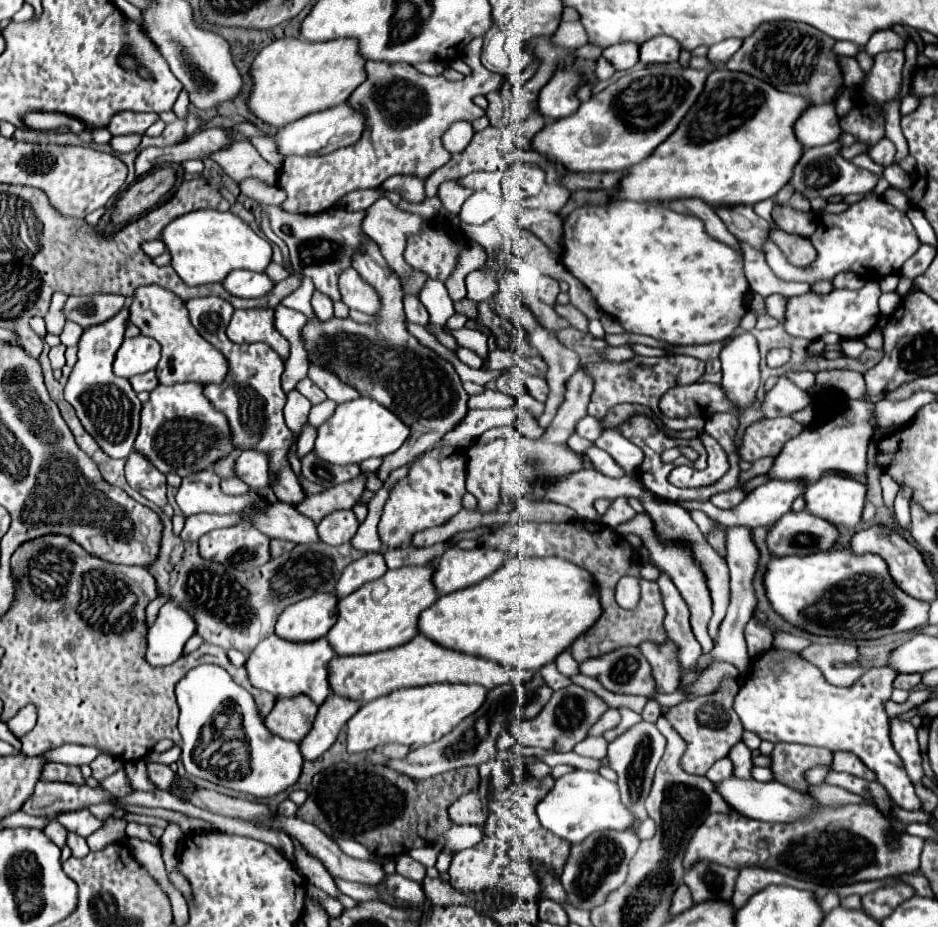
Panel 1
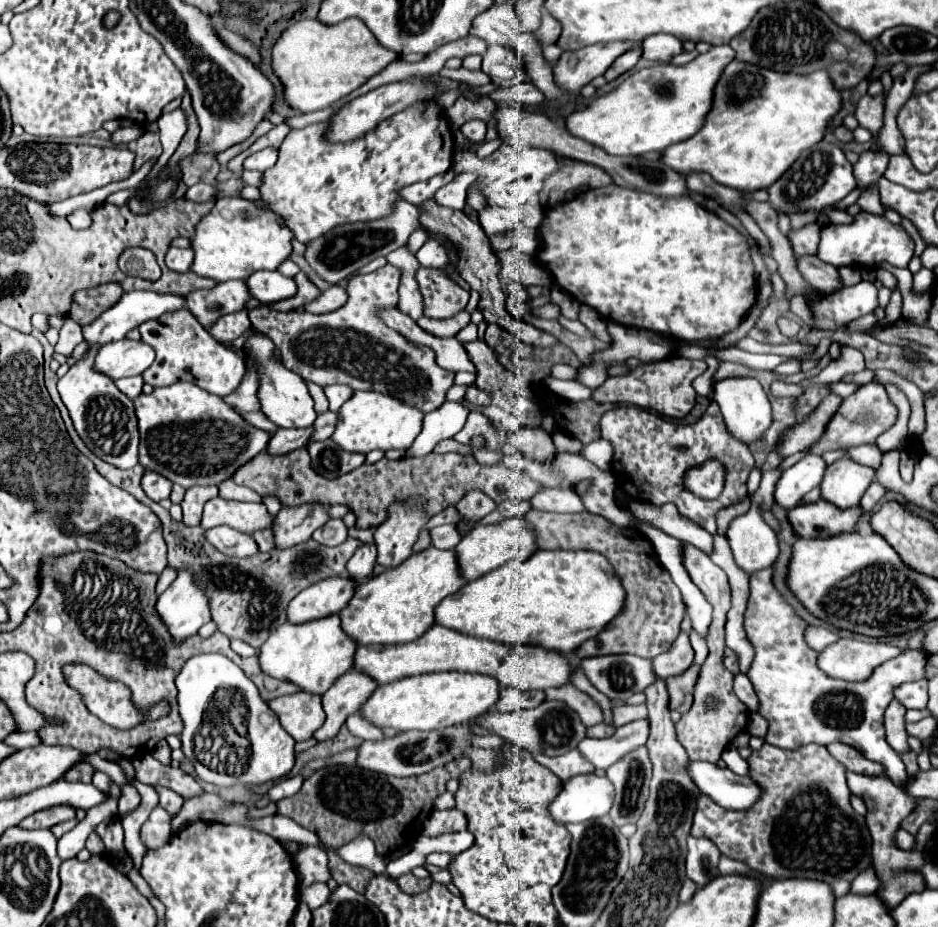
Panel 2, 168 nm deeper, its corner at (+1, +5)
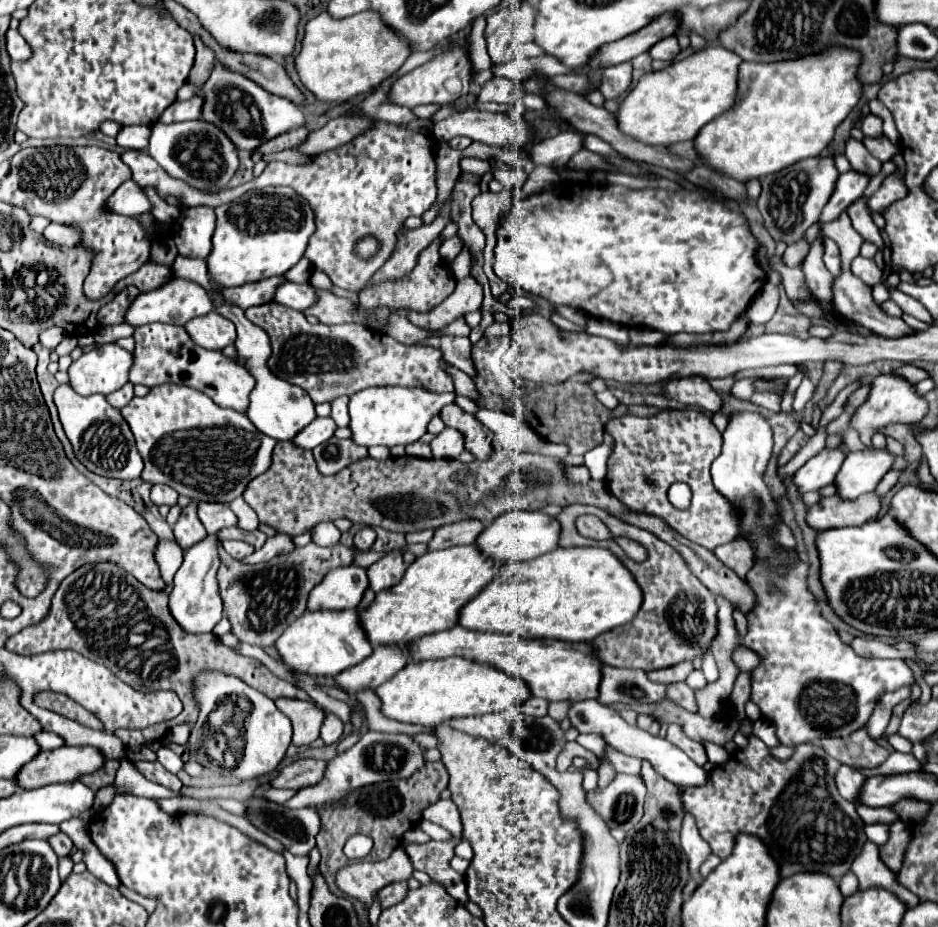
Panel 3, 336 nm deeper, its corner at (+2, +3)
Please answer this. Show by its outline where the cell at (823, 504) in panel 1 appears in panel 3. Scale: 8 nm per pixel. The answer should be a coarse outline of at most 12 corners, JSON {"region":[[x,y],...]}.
{"region":[[886,449],[848,453],[836,495],[856,499],[876,489],[894,457]]}

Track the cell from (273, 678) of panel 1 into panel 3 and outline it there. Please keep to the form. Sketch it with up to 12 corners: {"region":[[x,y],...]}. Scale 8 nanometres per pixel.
{"region":[[306,611],[274,643],[292,673],[372,653],[356,611]]}

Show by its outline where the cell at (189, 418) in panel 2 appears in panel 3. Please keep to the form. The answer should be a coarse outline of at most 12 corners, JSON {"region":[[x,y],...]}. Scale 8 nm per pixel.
{"region":[[186,385],[122,409],[144,481],[230,503],[272,437]]}

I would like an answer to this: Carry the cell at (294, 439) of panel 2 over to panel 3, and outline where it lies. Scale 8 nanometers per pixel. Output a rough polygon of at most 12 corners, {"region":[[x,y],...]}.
{"region":[[316,417],[294,439],[294,445],[314,449],[334,435],[330,417]]}

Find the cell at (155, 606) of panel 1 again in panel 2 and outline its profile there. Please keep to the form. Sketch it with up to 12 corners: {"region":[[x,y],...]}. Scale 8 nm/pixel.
{"region":[[173,567],[159,575],[157,593],[159,595],[175,581]]}

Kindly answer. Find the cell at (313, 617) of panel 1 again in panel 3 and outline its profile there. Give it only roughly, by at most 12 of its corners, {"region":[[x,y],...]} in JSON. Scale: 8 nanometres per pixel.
{"region":[[332,569],[308,595],[308,611],[356,609],[366,569]]}

